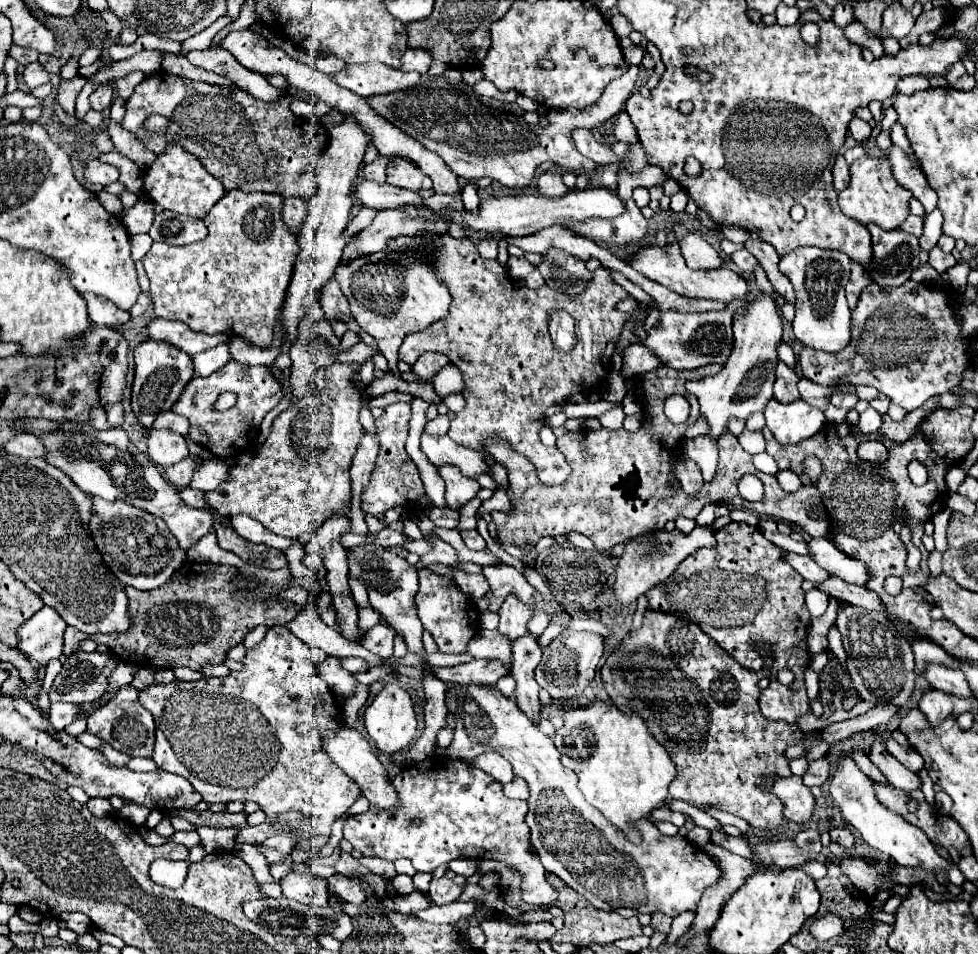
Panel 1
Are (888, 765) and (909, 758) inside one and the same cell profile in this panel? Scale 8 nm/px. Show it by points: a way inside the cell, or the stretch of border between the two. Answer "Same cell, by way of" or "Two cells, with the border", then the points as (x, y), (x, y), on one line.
Two cells, with the border (885, 740), (887, 751), (891, 753), (893, 757), (896, 757), (902, 763), (902, 765), (906, 767), (906, 769), (909, 769), (913, 773), (918, 773)

